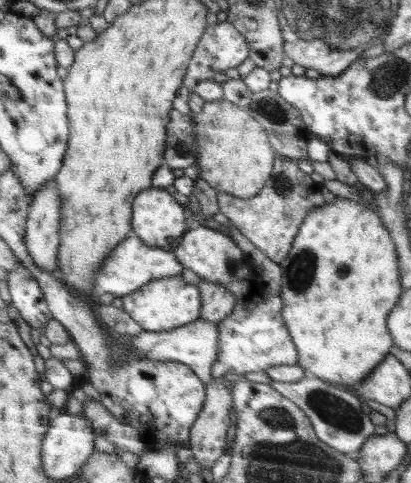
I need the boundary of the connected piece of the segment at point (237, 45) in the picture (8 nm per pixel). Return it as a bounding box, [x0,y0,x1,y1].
[182,21,248,93]

